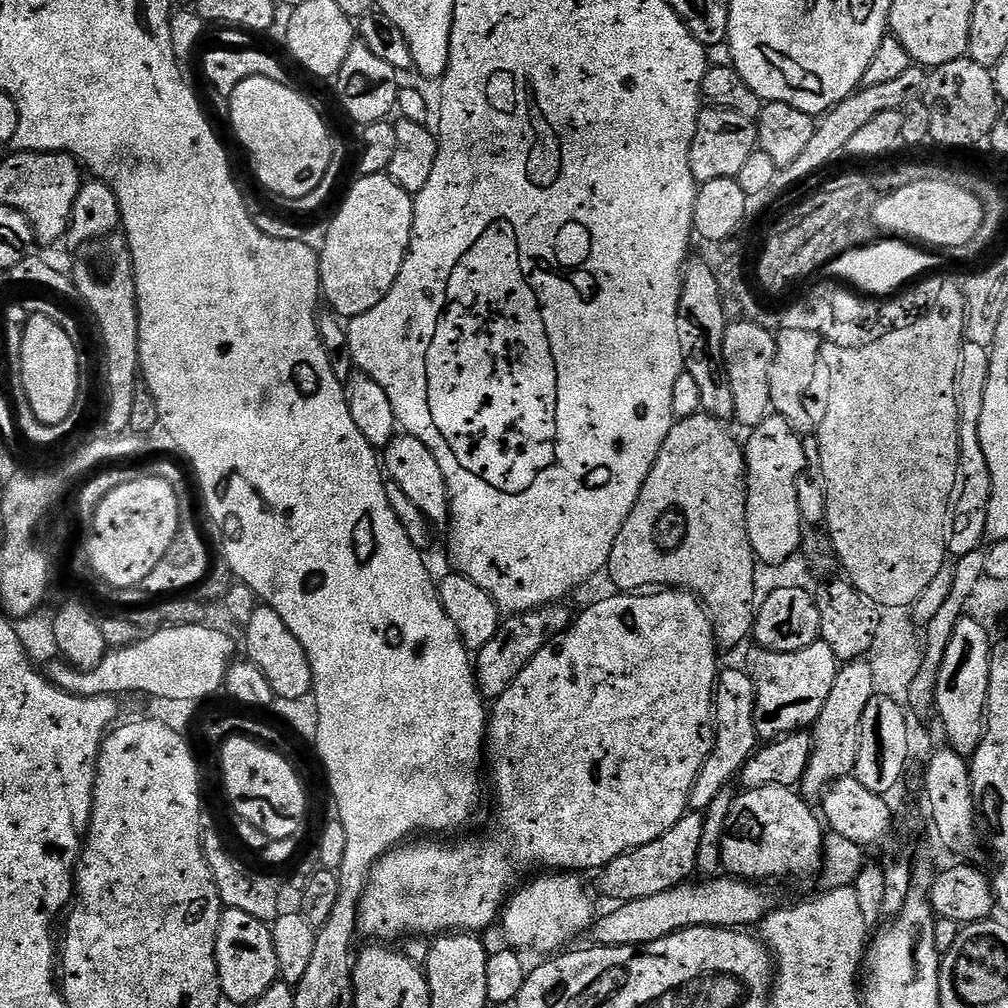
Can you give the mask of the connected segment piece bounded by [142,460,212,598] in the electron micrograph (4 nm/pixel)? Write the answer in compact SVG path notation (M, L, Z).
M168 460L158 461L154 472L166 482L170 482L174 486L174 494L178 494L180 529L174 542L170 542L170 550L166 550L166 554L162 554L158 566L154 566L154 570L150 570L150 574L146 574L142 588L143 591L148 591L152 598L168 598L173 594L187 593L189 591L187 588L202 583L208 576L208 567L212 564L212 556L208 553L208 544L204 541L199 526L196 525L196 508L192 505L194 488L191 483L187 484L187 480L190 480L189 473L187 471L184 473L178 465L171 464Z

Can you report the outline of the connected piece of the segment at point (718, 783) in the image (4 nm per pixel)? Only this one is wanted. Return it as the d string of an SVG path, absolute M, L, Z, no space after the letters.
M743 667L728 668L721 671L716 681L714 701L714 739L712 749L692 787L690 808L703 813L722 794L724 788L744 771L744 764L758 747L758 737L754 726L754 706L756 705L756 684Z

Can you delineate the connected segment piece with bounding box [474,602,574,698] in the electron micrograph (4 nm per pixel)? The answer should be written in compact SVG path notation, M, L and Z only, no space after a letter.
M557 602L549 607L539 609L535 612L521 612L512 614L503 621L502 631L495 636L486 646L482 646L475 653L474 667L476 670L476 684L485 698L495 698L503 694L507 688L522 674L525 666L542 650L546 642L544 631L548 624L560 624L567 626L574 619L574 612L568 608L563 608L563 603Z

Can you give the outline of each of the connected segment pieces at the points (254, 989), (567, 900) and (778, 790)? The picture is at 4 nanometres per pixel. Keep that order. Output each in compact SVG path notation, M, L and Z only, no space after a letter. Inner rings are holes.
M224 908L216 939L216 965L223 999L227 1003L229 1000L232 1004L252 1005L280 980L278 954L274 954L271 927L242 910Z
M560 870L555 874L537 876L540 876L537 880L517 887L508 897L502 913L504 936L512 943L509 945L513 949L533 948L536 952L556 954L567 949L571 945L568 943L575 936L580 936L588 927L588 931L593 927L598 911L596 912L596 904L579 875Z
M762 786L761 788L750 788L741 791L737 795L734 806L730 810L730 818L726 818L726 830L722 834L722 862L724 863L723 871L731 874L733 877L746 880L749 882L764 882L760 880L784 880L788 875L797 876L800 880L808 880L812 875L821 871L824 864L824 837L826 835L825 825L821 817L812 813L812 808L799 791L787 788L786 786Z

